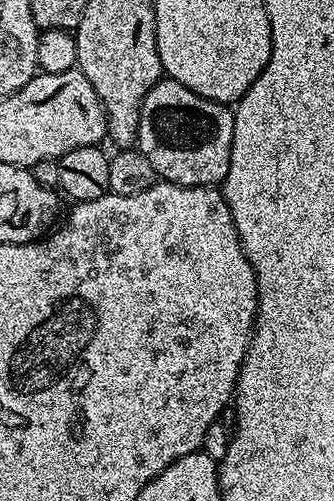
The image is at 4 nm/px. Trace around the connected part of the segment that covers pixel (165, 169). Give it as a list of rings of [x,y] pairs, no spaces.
[[[163,77],[154,85],[144,96],[144,104],[140,108],[140,128],[138,129],[138,140],[136,149],[146,157],[148,164],[152,164],[155,175],[163,182],[171,182],[172,184],[180,184],[181,186],[212,186],[217,187],[225,182],[228,176],[228,168],[232,160],[232,132],[234,131],[234,111],[227,103],[213,102],[204,96],[196,96],[196,92],[192,92],[188,88],[184,88],[184,84],[180,84],[174,78]]]

